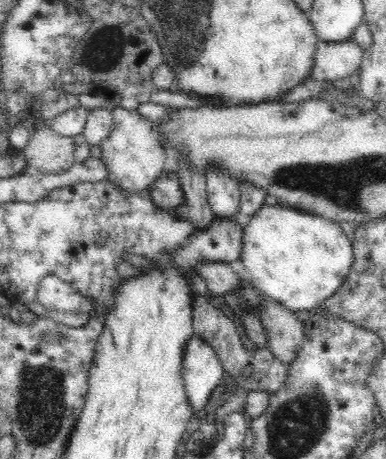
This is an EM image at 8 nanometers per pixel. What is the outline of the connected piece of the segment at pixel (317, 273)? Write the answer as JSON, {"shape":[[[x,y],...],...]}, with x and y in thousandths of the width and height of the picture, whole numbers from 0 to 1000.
{"shape":[[[733,442],[705,449],[681,444],[630,501],[632,532],[622,564],[637,582],[640,606],[663,621],[674,643],[699,645],[762,682],[829,675],[832,664],[886,625],[917,573],[909,523],[889,505],[881,486],[813,464],[749,453]]]}

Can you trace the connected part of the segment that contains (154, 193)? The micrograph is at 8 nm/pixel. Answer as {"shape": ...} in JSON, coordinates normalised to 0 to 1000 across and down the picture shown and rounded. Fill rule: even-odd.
{"shape":[[[456,373],[417,375],[386,405],[386,416],[399,449],[425,462],[456,462],[472,444],[482,447],[482,429]]]}

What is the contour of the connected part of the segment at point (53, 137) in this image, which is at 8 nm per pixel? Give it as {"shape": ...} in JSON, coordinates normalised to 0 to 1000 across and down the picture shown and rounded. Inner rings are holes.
{"shape":[[[96,275],[85,292],[78,292],[70,316],[57,329],[65,336],[70,359],[93,364],[98,373],[114,377],[158,377],[197,353],[192,303],[155,296],[122,275]]]}

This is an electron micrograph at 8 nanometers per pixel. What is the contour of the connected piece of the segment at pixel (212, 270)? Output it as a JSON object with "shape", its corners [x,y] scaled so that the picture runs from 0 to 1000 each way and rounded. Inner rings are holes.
{"shape":[[[521,573],[505,595],[534,608],[541,641],[549,645],[580,647],[624,632],[630,623],[622,601],[606,593],[601,580],[583,573]]]}

